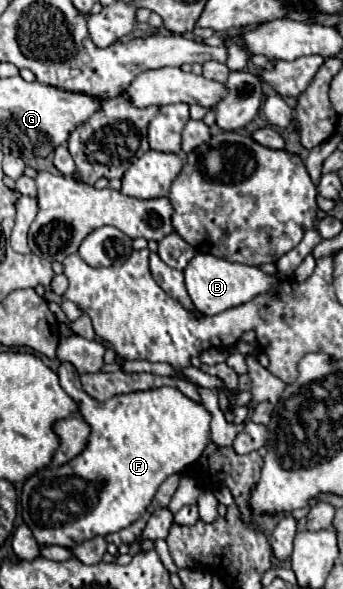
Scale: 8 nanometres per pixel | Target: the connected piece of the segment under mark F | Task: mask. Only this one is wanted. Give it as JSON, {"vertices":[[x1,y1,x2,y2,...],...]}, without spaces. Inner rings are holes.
{"vertices":[[60,362,58,378,62,388,70,394,70,398,80,402,80,414,92,428,88,448,60,468,44,468,34,476,30,476,24,482,20,506,22,506,22,518,32,530,38,544,74,546,76,542,90,540,94,536,106,536,118,532,130,526,134,520,138,520,146,512,158,486,168,476,184,472,198,460,198,456,202,456,206,444,210,442,212,414,206,410,202,402,194,402,186,398,182,392,178,392,178,388,168,388,168,386,132,394,120,394,106,402,96,402,82,388,78,388,80,378,74,364,70,362]]}

